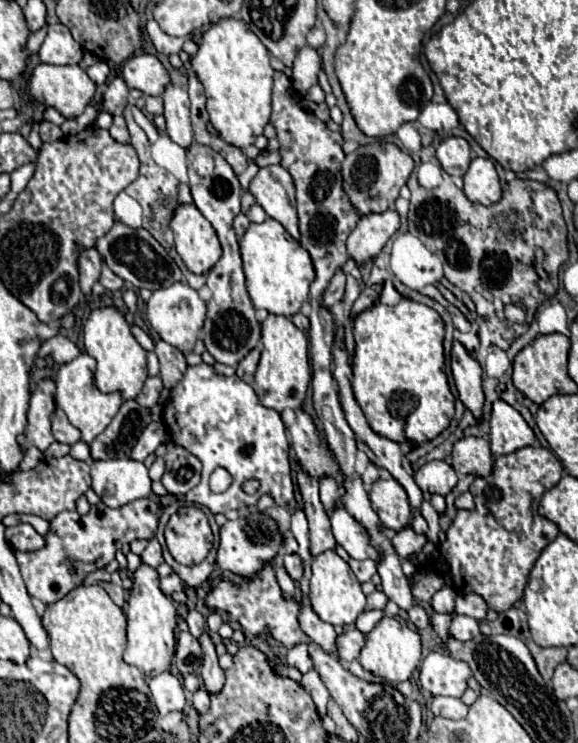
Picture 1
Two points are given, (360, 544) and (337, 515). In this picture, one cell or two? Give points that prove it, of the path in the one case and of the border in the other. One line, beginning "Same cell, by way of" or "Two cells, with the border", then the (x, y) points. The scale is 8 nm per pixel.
Same cell, by way of (350, 530)

